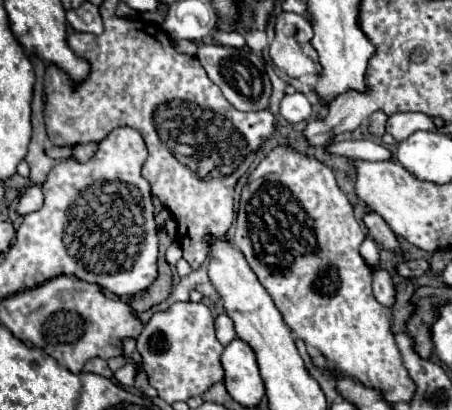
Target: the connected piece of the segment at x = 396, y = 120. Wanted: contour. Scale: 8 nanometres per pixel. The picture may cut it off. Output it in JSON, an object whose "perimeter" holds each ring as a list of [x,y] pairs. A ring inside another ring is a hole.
{"perimeter":[[[394,113],[388,117],[386,121],[386,131],[396,139],[396,141],[404,141],[406,137],[410,137],[414,131],[436,131],[436,125],[432,123],[430,117],[426,117],[424,113]]]}

